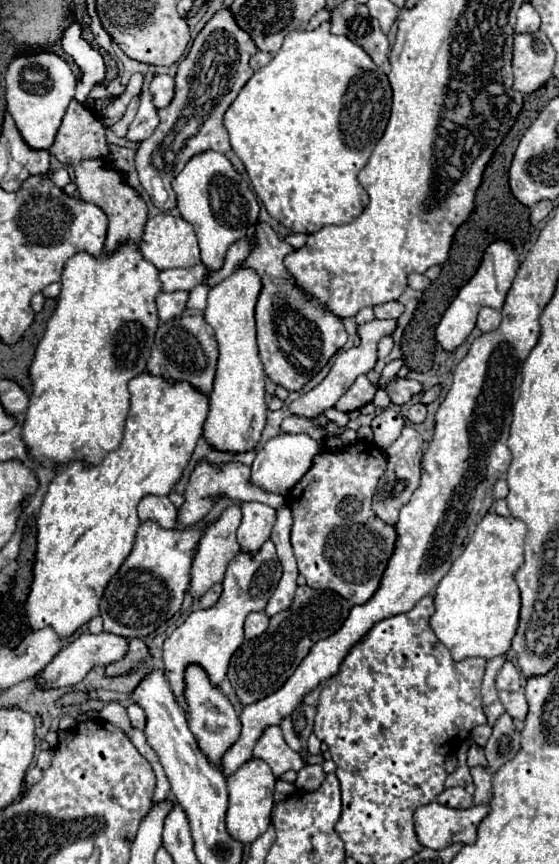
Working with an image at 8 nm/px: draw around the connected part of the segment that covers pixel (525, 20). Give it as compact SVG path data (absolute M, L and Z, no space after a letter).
M524 3L518 9L518 21L516 21L514 31L516 33L534 33L538 29L540 29L540 15L538 15L538 11L530 3Z

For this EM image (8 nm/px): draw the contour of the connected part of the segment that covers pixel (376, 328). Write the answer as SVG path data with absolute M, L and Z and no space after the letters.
M374 319L370 323L358 325L356 327L356 333L360 335L360 345L358 347L352 347L352 349L346 349L346 351L340 351L338 357L336 357L336 361L334 361L334 365L332 365L332 369L330 369L330 373L326 375L326 379L320 385L316 385L312 391L308 391L306 395L294 399L288 405L290 413L302 415L302 417L316 417L316 415L324 413L324 409L334 407L334 403L346 393L346 389L356 381L358 375L364 375L370 369L374 369L374 365L378 361L378 341L380 341L380 337L392 335L394 329L396 329L396 321L394 319L384 319L384 321Z

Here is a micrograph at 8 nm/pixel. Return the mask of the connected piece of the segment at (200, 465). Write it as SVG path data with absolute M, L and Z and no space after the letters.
M202 459L202 461L198 461L194 465L194 471L192 471L190 481L188 481L188 487L184 491L184 503L178 509L178 519L176 521L180 525L196 525L212 509L212 505L214 505L214 501L218 497L230 497L230 499L240 501L240 503L244 503L244 501L260 501L264 505L274 507L276 511L286 505L286 499L282 495L266 493L260 487L256 487L256 485L250 483L250 467L248 465L234 461L234 463L226 463L222 467L214 467L214 465L210 465L208 461Z

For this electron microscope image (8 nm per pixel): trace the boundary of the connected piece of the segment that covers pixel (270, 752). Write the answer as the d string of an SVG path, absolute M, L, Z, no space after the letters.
M278 725L274 727L268 727L262 737L258 739L256 747L254 747L254 757L256 759L262 759L270 765L274 777L280 777L282 773L294 769L294 771L300 771L304 767L304 761L300 757L300 753L292 751L284 737L282 737L282 731Z

